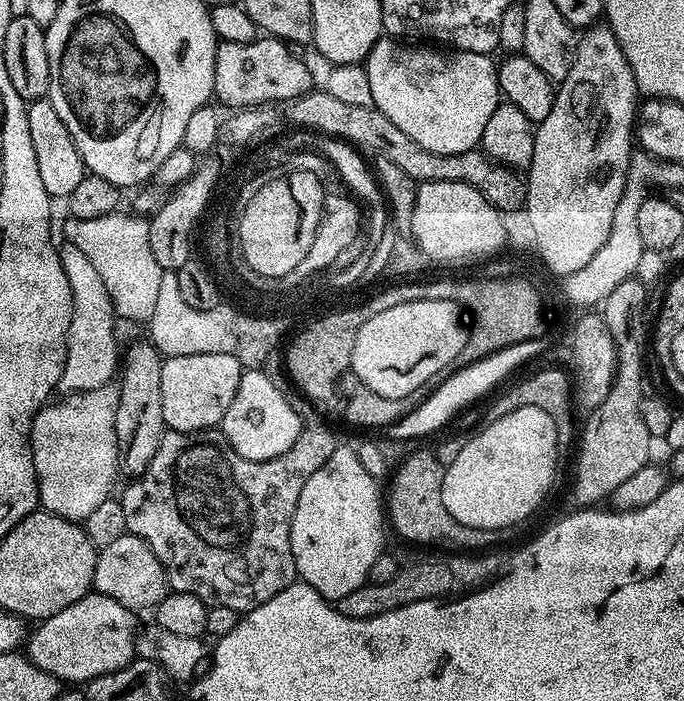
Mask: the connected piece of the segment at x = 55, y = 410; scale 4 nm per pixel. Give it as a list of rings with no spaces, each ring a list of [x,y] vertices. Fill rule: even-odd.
[[[109,382],[100,388],[86,390],[85,392],[73,392],[65,395],[64,400],[57,399],[55,402],[49,402],[40,409],[38,415],[32,420],[32,461],[36,467],[36,481],[40,483],[40,502],[39,507],[46,512],[52,512],[55,516],[61,516],[67,520],[82,522],[90,518],[90,513],[99,506],[101,502],[106,502],[113,495],[112,483],[120,472],[120,459],[118,458],[118,438],[116,437],[116,411],[118,410],[119,387],[115,383]]]

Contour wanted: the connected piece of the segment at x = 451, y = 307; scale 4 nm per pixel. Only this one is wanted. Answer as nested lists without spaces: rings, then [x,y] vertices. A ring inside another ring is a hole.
[[[410,301],[404,302],[398,306],[390,306],[390,310],[384,310],[380,314],[374,315],[369,321],[358,330],[358,334],[354,338],[352,346],[352,366],[350,369],[351,375],[354,375],[364,383],[370,390],[374,390],[374,394],[382,394],[382,398],[402,398],[403,395],[410,394],[410,390],[416,390],[418,387],[426,384],[427,379],[438,374],[444,366],[449,366],[454,360],[458,358],[459,351],[466,345],[469,329],[466,324],[460,321],[460,312],[462,312],[461,305],[450,301]]]

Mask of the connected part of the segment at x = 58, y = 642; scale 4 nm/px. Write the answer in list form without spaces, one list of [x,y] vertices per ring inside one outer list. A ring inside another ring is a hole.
[[[93,590],[78,598],[78,602],[66,606],[66,610],[39,621],[27,637],[26,655],[62,682],[87,682],[102,674],[117,672],[131,664],[136,656],[134,637],[138,623],[132,616],[135,616],[133,609]]]

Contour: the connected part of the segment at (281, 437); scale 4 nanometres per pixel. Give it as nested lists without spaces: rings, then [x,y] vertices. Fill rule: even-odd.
[[[259,368],[241,371],[234,402],[230,402],[218,425],[224,440],[247,460],[269,460],[278,458],[278,454],[286,454],[286,450],[298,442],[301,429],[289,397],[266,373]]]

